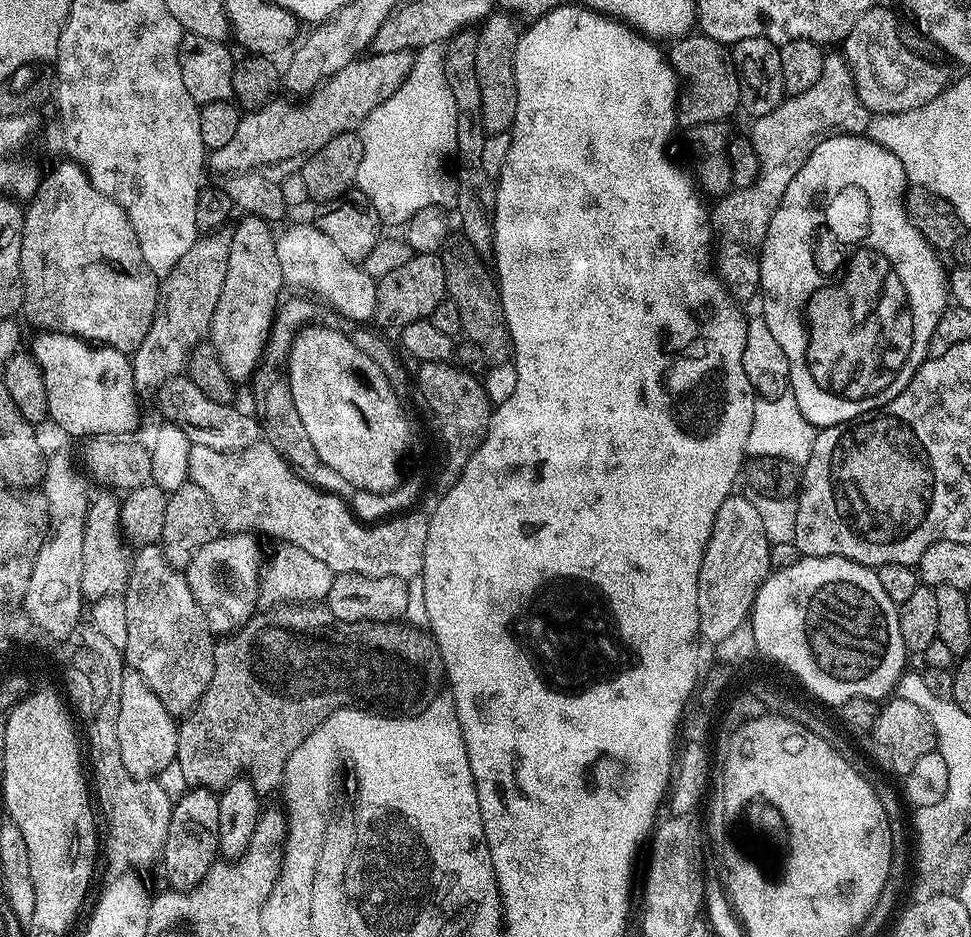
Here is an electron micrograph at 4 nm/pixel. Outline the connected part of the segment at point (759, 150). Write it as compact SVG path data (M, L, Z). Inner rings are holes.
M832 54L825 55L824 69L822 78L810 86L810 90L802 90L802 94L789 96L777 106L774 111L765 116L757 116L751 121L752 129L750 135L752 138L751 151L760 159L760 173L756 176L753 184L748 184L745 188L740 186L733 187L731 192L725 196L719 197L715 201L716 209L711 209L710 224L713 229L720 231L720 264L724 267L724 276L722 283L727 288L732 299L737 302L745 302L752 295L760 292L760 248L766 238L766 230L770 226L770 218L774 218L774 210L782 202L782 194L786 194L786 186L802 170L806 158L826 138L831 136L858 136L867 133L870 113L866 106L859 100L859 94L853 88L852 74L847 61L843 55Z

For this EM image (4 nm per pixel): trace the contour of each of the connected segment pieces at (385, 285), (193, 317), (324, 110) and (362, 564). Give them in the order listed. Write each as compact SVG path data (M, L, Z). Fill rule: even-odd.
M419 253L413 254L410 262L405 262L402 266L397 266L395 270L390 270L390 274L386 274L380 280L376 281L376 315L375 323L380 323L381 329L393 328L399 330L410 326L410 322L418 322L431 317L434 306L438 306L438 302L446 299L446 278L442 270L442 262L437 253Z
M212 230L201 235L194 246L182 254L178 266L163 277L150 330L130 356L137 385L158 384L162 380L168 382L185 371L190 358L188 354L200 339L205 339L212 321L222 282L226 280L231 241L232 234L228 230Z
M411 51L376 52L361 55L342 67L307 97L308 104L291 104L288 100L273 98L261 108L245 111L238 122L238 131L226 146L210 152L210 168L227 174L244 174L256 170L259 164L280 164L295 156L307 157L317 152L330 138L343 132L356 132L365 118L379 104L386 102L410 74L414 59Z
M257 442L240 451L220 451L210 446L192 444L189 450L188 477L193 484L202 486L206 494L210 494L210 502L216 507L216 515L228 524L237 524L240 530L256 530L270 532L281 536L291 547L306 550L306 554L314 554L318 562L326 562L330 570L337 572L358 572L367 576L397 576L411 581L412 576L419 577L424 570L426 554L426 538L428 537L429 517L417 510L397 515L387 522L376 522L365 526L357 520L351 507L344 504L339 495L325 492L309 482L297 469L286 463L266 442Z

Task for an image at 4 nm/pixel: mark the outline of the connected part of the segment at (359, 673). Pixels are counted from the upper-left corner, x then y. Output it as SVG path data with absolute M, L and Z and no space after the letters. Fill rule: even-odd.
M296 606L284 616L285 624L259 624L259 619L253 618L244 623L243 628L236 629L235 632L217 639L214 644L214 674L210 678L210 686L202 694L202 698L196 703L196 707L179 721L176 733L178 734L178 750L176 751L175 767L180 768L180 776L185 780L185 785L193 788L210 788L213 790L222 790L230 786L235 780L246 777L254 786L254 790L261 794L267 794L281 787L284 782L284 771L286 762L298 746L310 733L318 727L321 722L330 714L334 714L339 708L349 706L375 706L388 714L397 716L415 716L430 703L434 697L441 691L445 683L444 663L440 657L440 651L436 641L423 627L411 628L408 622L393 622L391 624L371 625L372 636L367 632L369 629L364 624L345 624L343 622L327 622L320 624L316 616L308 606Z

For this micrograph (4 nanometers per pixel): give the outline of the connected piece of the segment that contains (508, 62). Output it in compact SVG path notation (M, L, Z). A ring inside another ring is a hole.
M496 10L479 25L476 32L476 69L478 86L482 86L480 128L490 136L509 131L514 122L514 114L518 114L518 86L514 78L514 50L518 27L516 28L515 22L517 23L511 15Z

